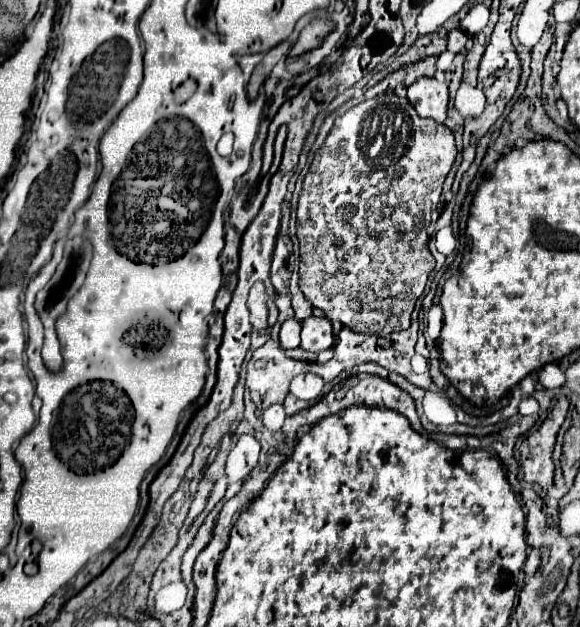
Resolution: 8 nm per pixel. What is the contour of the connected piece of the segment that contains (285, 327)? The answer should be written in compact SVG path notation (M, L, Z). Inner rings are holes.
M288 318L280 328L280 346L282 348L298 348L300 346L300 322L296 318Z

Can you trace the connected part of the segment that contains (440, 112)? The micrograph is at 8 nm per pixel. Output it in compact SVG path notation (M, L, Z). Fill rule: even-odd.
M428 76L418 78L418 82L408 88L408 100L422 118L444 122L448 108L448 84Z

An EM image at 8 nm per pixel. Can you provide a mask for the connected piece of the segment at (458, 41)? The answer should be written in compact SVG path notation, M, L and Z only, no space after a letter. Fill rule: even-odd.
M458 28L458 30L452 30L452 32L448 34L448 50L454 52L454 54L458 54L460 50L464 50L466 40L468 40L468 36L466 36L460 28Z

